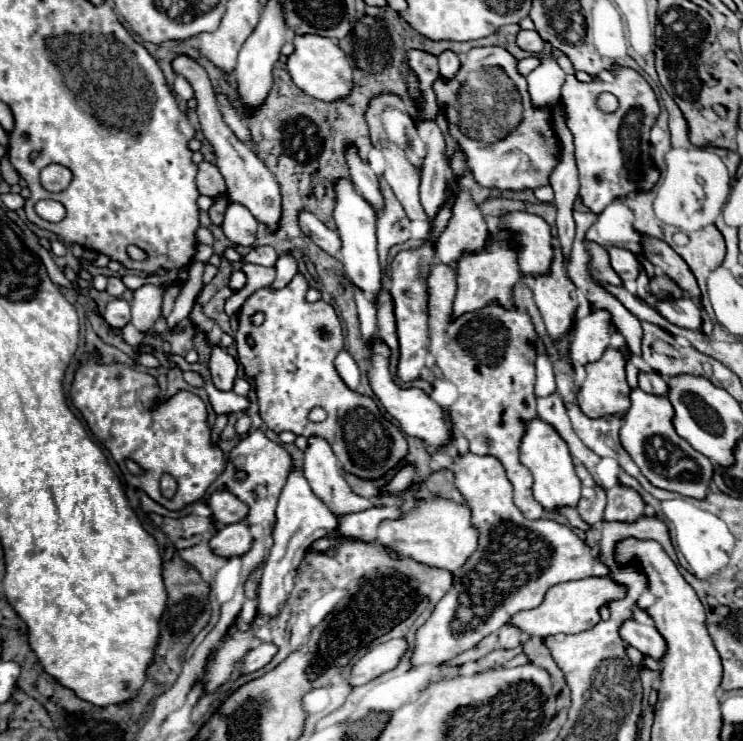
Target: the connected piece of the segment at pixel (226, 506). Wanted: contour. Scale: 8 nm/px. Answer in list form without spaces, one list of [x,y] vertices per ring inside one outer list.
[[[229,490],[213,492],[207,504],[209,504],[211,512],[213,512],[211,518],[217,524],[235,524],[235,522],[245,520],[247,514],[249,514],[249,506]]]

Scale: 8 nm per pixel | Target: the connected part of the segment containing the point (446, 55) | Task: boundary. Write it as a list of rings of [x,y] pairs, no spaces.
[[[445,50],[439,54],[439,74],[445,76],[445,78],[451,78],[457,68],[459,68],[459,54],[453,52],[453,50]]]

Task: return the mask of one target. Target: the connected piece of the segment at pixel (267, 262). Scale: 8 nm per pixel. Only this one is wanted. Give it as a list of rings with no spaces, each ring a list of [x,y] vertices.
[[[255,246],[247,256],[245,262],[261,264],[261,266],[273,266],[277,260],[277,252],[271,246]]]

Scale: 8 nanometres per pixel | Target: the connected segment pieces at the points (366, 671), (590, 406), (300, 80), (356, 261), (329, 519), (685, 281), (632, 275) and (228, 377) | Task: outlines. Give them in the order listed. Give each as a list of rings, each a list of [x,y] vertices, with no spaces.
[[[405,638],[399,640],[389,640],[385,644],[379,644],[377,648],[373,648],[371,652],[367,652],[351,670],[351,684],[353,686],[363,686],[371,680],[375,680],[377,676],[381,676],[383,672],[393,670],[399,660],[405,656],[409,644]]]
[[[607,348],[605,354],[597,360],[587,364],[587,378],[579,388],[577,400],[581,410],[589,416],[589,418],[599,418],[605,414],[625,414],[631,406],[631,386],[627,384],[627,376],[625,376],[625,364],[627,364],[627,354],[621,354],[621,350],[615,348]]]
[[[295,34],[293,38],[293,54],[287,58],[287,72],[291,74],[291,80],[297,88],[301,88],[305,94],[317,98],[317,100],[337,100],[349,94],[351,90],[351,68],[347,62],[345,52],[339,48],[337,40],[317,36],[317,34]]]
[[[339,180],[335,184],[337,190],[337,204],[335,204],[335,224],[337,224],[337,234],[341,236],[341,254],[337,254],[337,260],[343,264],[347,278],[367,296],[375,298],[381,290],[381,266],[377,258],[377,240],[375,240],[375,210],[365,202],[353,188],[349,180]]]
[[[299,468],[291,470],[287,484],[281,492],[275,516],[277,516],[277,522],[273,526],[273,546],[269,550],[267,560],[263,562],[263,578],[261,578],[261,584],[259,584],[259,614],[263,618],[277,616],[279,608],[285,604],[285,600],[287,600],[285,576],[295,570],[293,562],[295,562],[295,554],[301,552],[301,546],[307,546],[307,550],[309,550],[309,546],[317,540],[317,538],[311,538],[311,536],[315,536],[321,530],[331,532],[337,526],[333,512],[327,508],[325,502],[321,502],[313,494],[311,486],[307,484],[307,480],[305,480],[305,476]]]
[[[645,236],[643,250],[645,250],[645,258],[649,262],[653,262],[655,266],[659,266],[673,282],[677,282],[681,290],[689,292],[695,300],[701,300],[701,290],[697,286],[695,274],[691,272],[687,262],[669,244],[665,244],[657,238]]]
[[[615,246],[609,248],[609,254],[611,254],[611,266],[623,278],[625,288],[631,290],[631,286],[635,286],[635,280],[643,270],[643,264],[639,262],[637,254],[633,254],[625,248],[615,248]]]
[[[213,348],[207,366],[209,366],[211,380],[217,390],[233,388],[233,380],[237,376],[237,362],[233,356],[229,356],[223,348]]]

